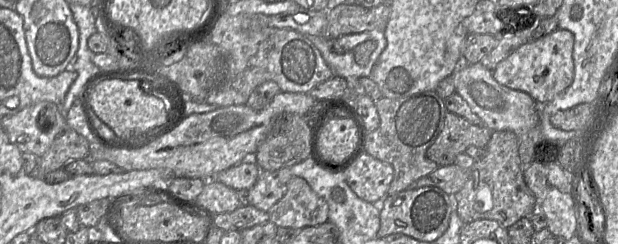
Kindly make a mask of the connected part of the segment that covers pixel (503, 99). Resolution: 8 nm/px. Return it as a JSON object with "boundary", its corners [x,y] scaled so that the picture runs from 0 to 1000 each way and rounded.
{"boundary":[[[777,254],[746,262],[731,303],[738,377],[793,537],[825,533],[838,561],[853,549],[872,508],[872,430],[851,377],[832,369],[806,340],[796,287]]]}

